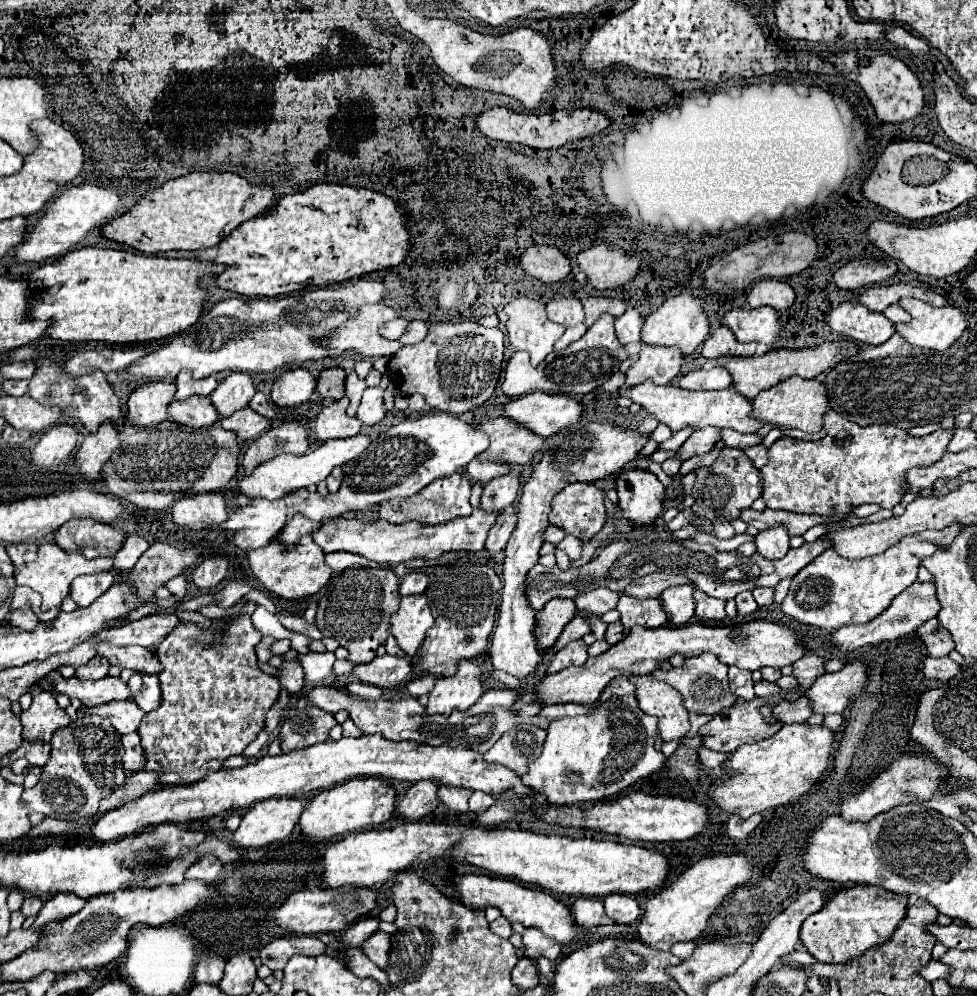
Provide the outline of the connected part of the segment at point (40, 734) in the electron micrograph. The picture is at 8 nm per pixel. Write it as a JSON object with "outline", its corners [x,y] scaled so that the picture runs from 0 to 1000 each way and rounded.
{"outline":[[[40,695],[28,713],[21,715],[24,741],[26,743],[46,743],[50,745],[58,731],[71,729],[73,723],[67,713],[58,707],[56,699],[50,695]]]}

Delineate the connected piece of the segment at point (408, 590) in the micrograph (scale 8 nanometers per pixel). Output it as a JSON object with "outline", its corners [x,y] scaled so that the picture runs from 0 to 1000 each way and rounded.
{"outline":[[[425,572],[425,574],[419,574],[412,584],[410,584],[410,598],[419,598],[419,596],[433,596],[437,590],[437,576]]]}

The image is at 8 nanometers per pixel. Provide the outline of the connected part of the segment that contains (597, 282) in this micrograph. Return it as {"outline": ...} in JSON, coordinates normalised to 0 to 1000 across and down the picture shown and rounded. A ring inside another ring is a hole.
{"outline":[[[621,245],[593,253],[591,265],[601,275],[603,285],[613,291],[638,287],[654,273],[654,261],[650,257]]]}

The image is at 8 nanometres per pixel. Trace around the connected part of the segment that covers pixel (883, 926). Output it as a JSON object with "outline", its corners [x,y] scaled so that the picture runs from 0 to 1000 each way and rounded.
{"outline":[[[873,890],[867,894],[859,894],[853,902],[849,902],[849,906],[836,918],[830,918],[822,926],[820,946],[826,952],[826,956],[832,962],[836,962],[838,966],[865,968],[865,966],[881,960],[889,952],[898,952],[902,948],[906,948],[906,944],[910,944],[910,940],[914,940],[914,936],[920,932],[922,924],[926,922],[926,916],[928,916],[928,902],[922,898],[906,896],[904,892],[898,892],[898,890]]]}

